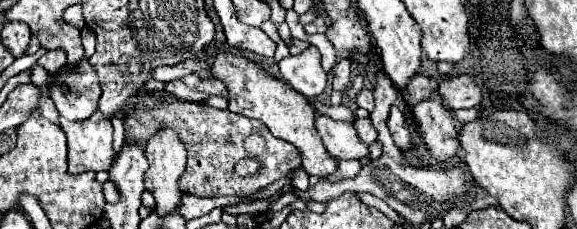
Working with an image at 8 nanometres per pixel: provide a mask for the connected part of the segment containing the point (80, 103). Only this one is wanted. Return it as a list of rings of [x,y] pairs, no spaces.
[[[86,59],[62,67],[46,81],[46,87],[58,113],[68,121],[88,119],[98,109],[102,89],[96,71]]]

